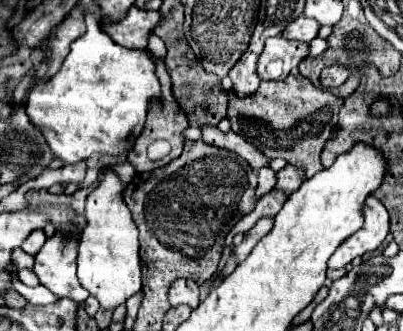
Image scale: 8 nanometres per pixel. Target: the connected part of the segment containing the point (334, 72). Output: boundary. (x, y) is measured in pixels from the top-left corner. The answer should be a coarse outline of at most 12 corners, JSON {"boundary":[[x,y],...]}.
{"boundary":[[345,65],[321,71],[321,87],[339,87],[353,75]]}

